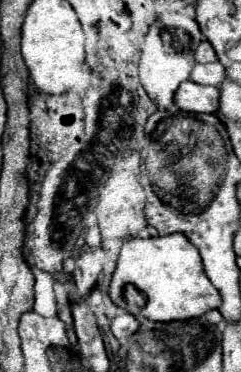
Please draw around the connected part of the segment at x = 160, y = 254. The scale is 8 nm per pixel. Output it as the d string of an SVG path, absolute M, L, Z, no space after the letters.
M167 234L167 236L149 236L149 238L127 238L123 240L117 268L109 282L109 298L111 302L129 312L133 316L145 316L151 322L167 322L167 320L189 320L203 316L207 310L219 308L221 300L213 284L207 280L203 272L203 264L197 248L183 234Z

